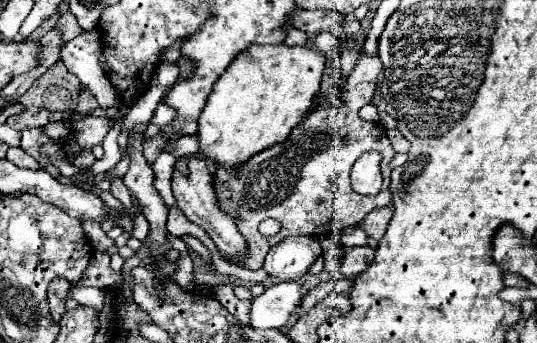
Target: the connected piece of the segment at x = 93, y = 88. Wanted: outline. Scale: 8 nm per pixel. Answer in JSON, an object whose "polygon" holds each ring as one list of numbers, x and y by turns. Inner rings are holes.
{"polygon":[[84,31,70,43,62,47,64,65,82,81,84,87,96,97,100,109,112,109,118,101,118,91,110,79,106,79,102,67,98,65,98,57,102,53,102,43,98,41,96,31]]}

